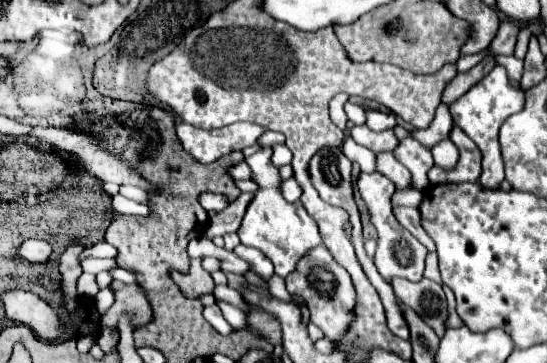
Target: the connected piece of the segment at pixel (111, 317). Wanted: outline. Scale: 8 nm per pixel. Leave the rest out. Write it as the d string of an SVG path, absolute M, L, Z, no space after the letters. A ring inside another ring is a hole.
M113 281L111 289L113 289L113 293L115 294L115 302L103 317L103 324L106 327L113 329L119 334L117 319L119 319L121 311L133 313L135 327L141 327L141 325L149 323L149 319L151 319L151 307L149 307L149 303L145 299L145 293L139 289L138 284L127 285Z

